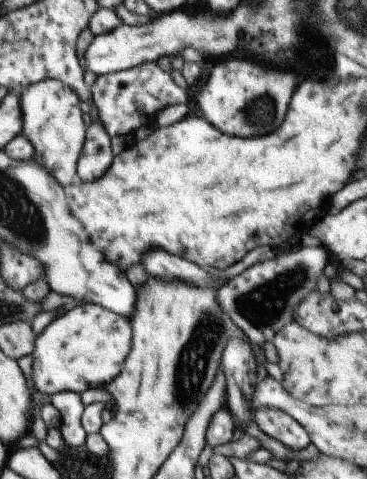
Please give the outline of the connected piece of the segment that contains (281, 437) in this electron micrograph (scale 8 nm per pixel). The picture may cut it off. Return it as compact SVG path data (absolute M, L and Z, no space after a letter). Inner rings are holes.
M259 408L255 412L255 422L261 432L275 438L292 452L305 450L312 443L309 431L284 410Z

